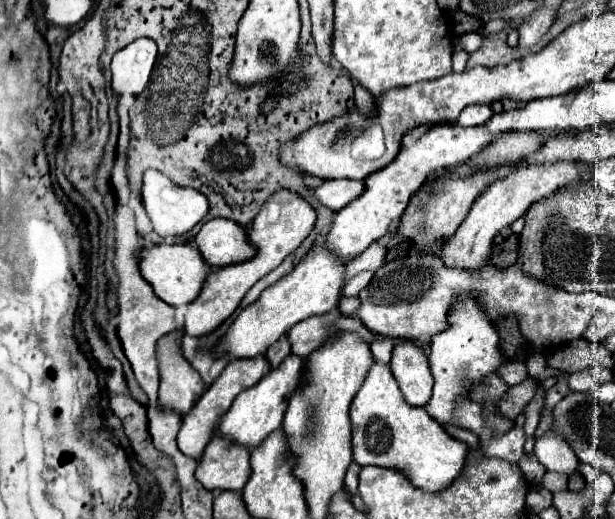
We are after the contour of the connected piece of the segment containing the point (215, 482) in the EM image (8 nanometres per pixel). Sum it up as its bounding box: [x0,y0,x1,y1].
[196,436,250,490]

